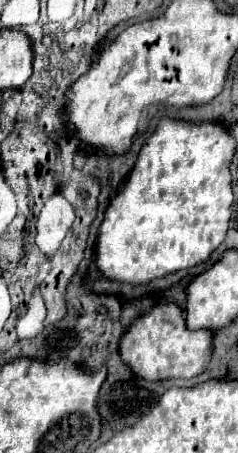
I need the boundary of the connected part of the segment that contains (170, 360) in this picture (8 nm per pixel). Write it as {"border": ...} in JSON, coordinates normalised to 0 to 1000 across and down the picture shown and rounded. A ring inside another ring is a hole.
{"border":[[[664,671],[622,693],[588,698],[513,742],[504,790],[529,808],[605,839],[807,834],[832,830],[882,799],[891,728],[790,728],[773,689],[739,671]]]}

